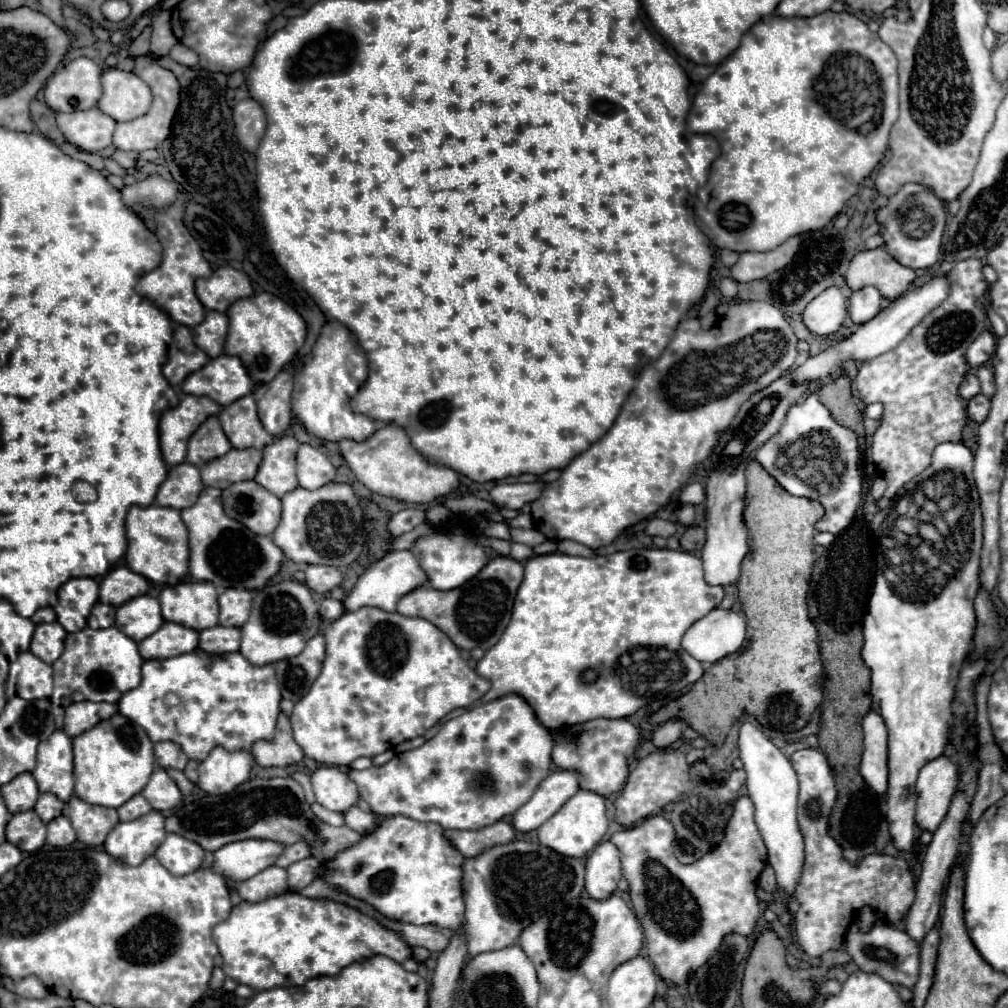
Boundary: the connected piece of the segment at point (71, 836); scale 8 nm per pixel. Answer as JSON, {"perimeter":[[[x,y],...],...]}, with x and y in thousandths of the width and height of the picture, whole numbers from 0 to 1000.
{"perimeter":[[[59,810],[47,817],[47,837],[63,841],[74,835],[74,823],[66,810]]]}

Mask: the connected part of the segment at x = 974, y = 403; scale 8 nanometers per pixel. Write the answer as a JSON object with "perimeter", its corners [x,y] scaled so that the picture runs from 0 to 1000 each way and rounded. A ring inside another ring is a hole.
{"perimeter":[[[969,391],[969,393],[967,393],[967,395],[963,395],[963,397],[961,397],[961,401],[959,401],[961,417],[965,417],[965,419],[969,419],[969,421],[973,421],[973,419],[979,415],[981,405],[983,405],[983,397],[981,397],[979,393],[975,393],[975,391]]]}

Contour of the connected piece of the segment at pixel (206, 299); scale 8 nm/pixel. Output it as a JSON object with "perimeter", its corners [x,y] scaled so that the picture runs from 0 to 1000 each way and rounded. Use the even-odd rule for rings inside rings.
{"perimeter":[[[219,264],[211,268],[207,276],[193,278],[193,292],[205,308],[223,310],[233,298],[249,294],[251,286],[243,270],[229,264]]]}

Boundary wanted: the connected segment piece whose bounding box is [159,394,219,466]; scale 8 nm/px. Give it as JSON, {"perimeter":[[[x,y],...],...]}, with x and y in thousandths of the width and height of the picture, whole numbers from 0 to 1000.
{"perimeter":[[[186,391],[186,395],[182,395],[174,405],[166,405],[160,411],[160,448],[168,462],[180,460],[188,433],[211,411],[217,411],[217,403],[209,399],[209,395],[189,391]]]}

